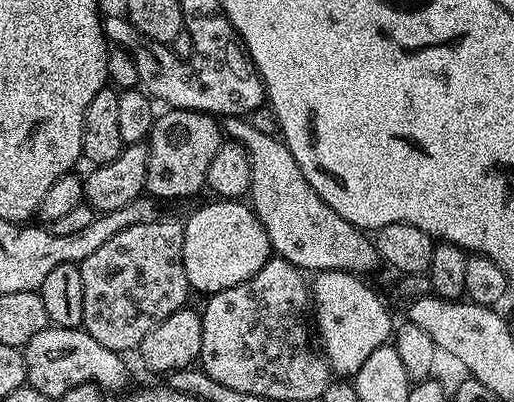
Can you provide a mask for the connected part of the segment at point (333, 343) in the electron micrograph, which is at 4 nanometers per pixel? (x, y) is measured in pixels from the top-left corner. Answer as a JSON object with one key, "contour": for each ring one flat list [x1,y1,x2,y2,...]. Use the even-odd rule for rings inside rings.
{"contour":[[324,270,315,272,312,277,312,317,316,322,317,336,318,333,322,336,321,352,335,374,358,373,368,355,372,355,376,347,387,344,392,337,390,313,385,303,362,281,365,280,361,276,344,270]]}

